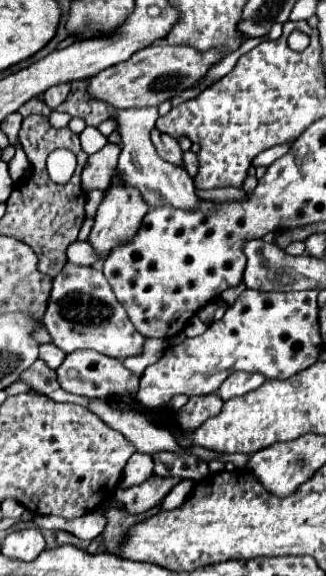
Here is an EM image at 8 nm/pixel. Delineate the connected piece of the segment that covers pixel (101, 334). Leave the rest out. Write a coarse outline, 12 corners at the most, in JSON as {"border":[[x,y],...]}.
{"border":[[67,263],[43,325],[65,353],[125,359],[145,337],[103,271]]}

